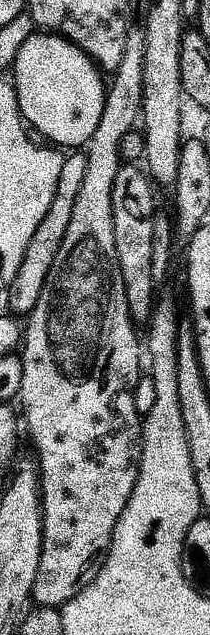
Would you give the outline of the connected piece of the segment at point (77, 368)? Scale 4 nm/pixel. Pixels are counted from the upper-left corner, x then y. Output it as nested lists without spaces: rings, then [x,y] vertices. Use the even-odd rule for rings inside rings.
[[[132,24],[128,28],[125,55],[121,55],[121,67],[117,67],[110,78],[101,123],[85,146],[85,181],[81,183],[77,203],[73,203],[73,219],[69,223],[65,243],[61,243],[57,251],[55,266],[53,271],[49,271],[49,279],[41,291],[37,307],[25,321],[21,346],[24,378],[18,400],[23,401],[21,417],[23,421],[27,420],[25,433],[31,436],[35,453],[39,456],[37,468],[42,484],[43,550],[33,601],[44,609],[59,609],[67,605],[88,584],[89,578],[96,572],[97,562],[111,548],[115,528],[139,478],[143,427],[141,414],[135,406],[135,383],[141,376],[141,337],[139,341],[135,334],[137,327],[130,315],[117,247],[114,246],[113,191],[121,168],[119,152],[123,149],[123,140],[134,131],[135,125],[137,129],[141,121],[146,39],[146,24]]]

